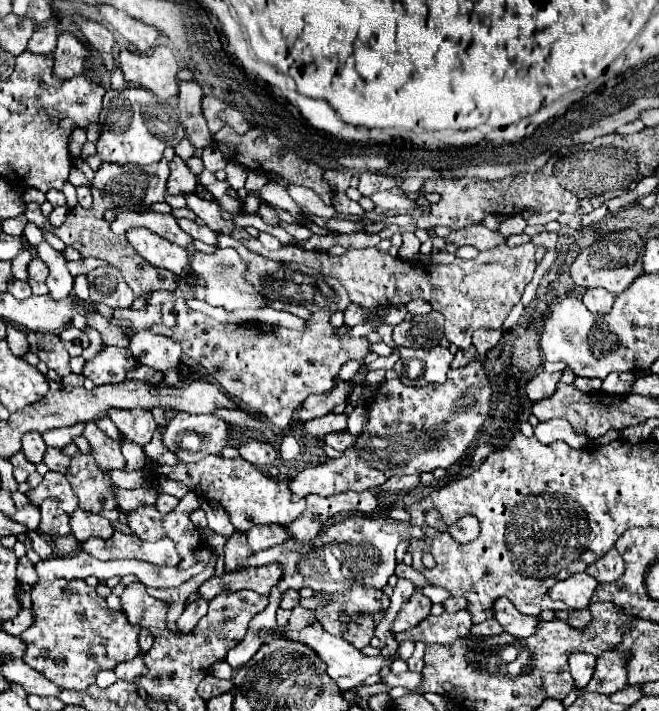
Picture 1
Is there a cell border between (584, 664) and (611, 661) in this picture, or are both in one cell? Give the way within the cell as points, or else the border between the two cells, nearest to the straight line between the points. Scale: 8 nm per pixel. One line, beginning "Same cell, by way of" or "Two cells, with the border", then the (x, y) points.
Two cells, with the border (585, 690), (588, 687), (589, 681), (591, 681), (592, 679), (593, 673), (595, 672), (596, 658)

